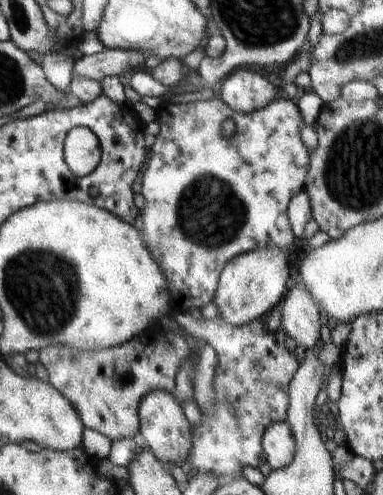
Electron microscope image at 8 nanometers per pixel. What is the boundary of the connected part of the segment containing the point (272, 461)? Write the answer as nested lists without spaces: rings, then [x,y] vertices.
[[[287,421],[269,424],[262,435],[262,448],[266,462],[273,469],[290,466],[296,454],[296,442],[290,424]]]

